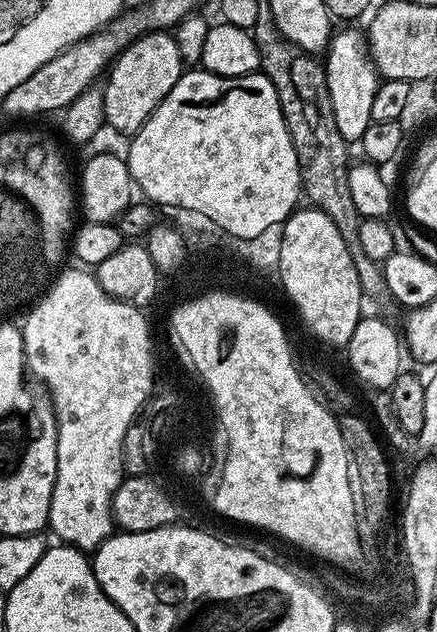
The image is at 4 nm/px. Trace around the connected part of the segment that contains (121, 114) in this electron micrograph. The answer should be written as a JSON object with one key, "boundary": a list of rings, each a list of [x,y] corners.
{"boundary":[[[170,32],[144,33],[115,58],[106,74],[107,85],[102,86],[104,122],[119,133],[133,135],[146,123],[149,115],[153,115],[165,95],[173,91],[184,71],[181,51],[177,51],[177,43]]]}

